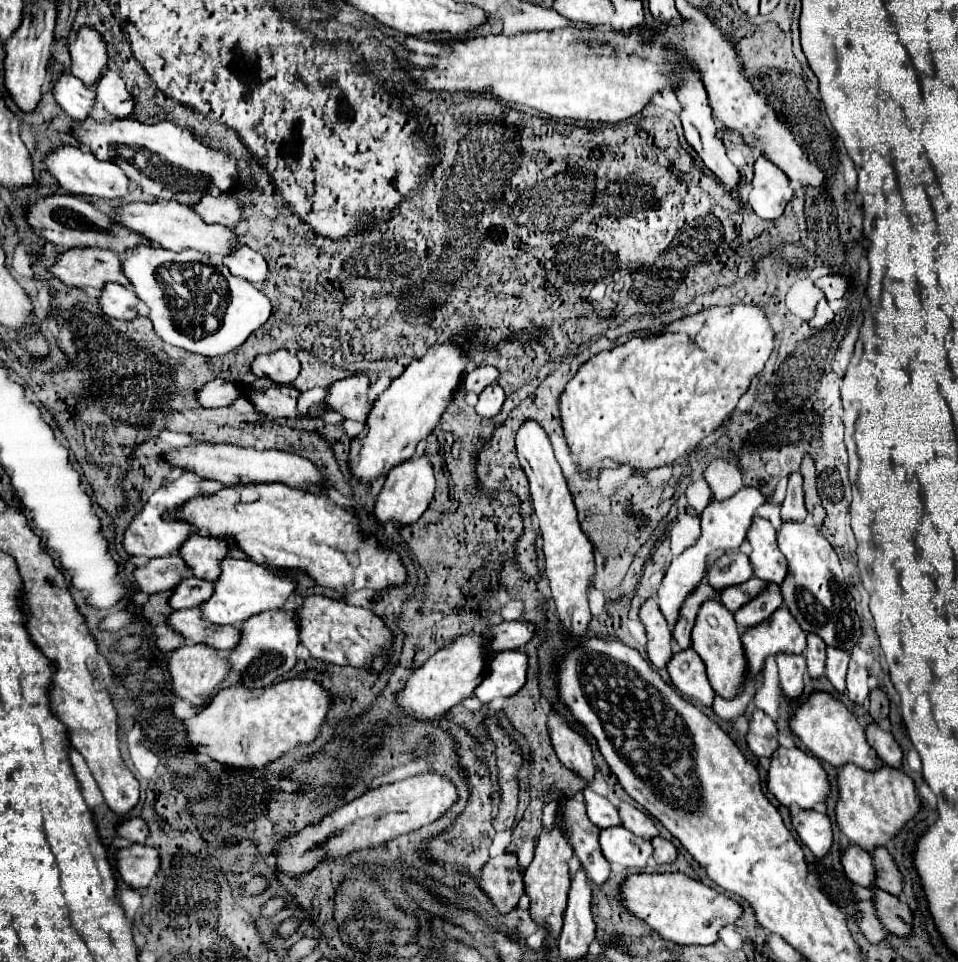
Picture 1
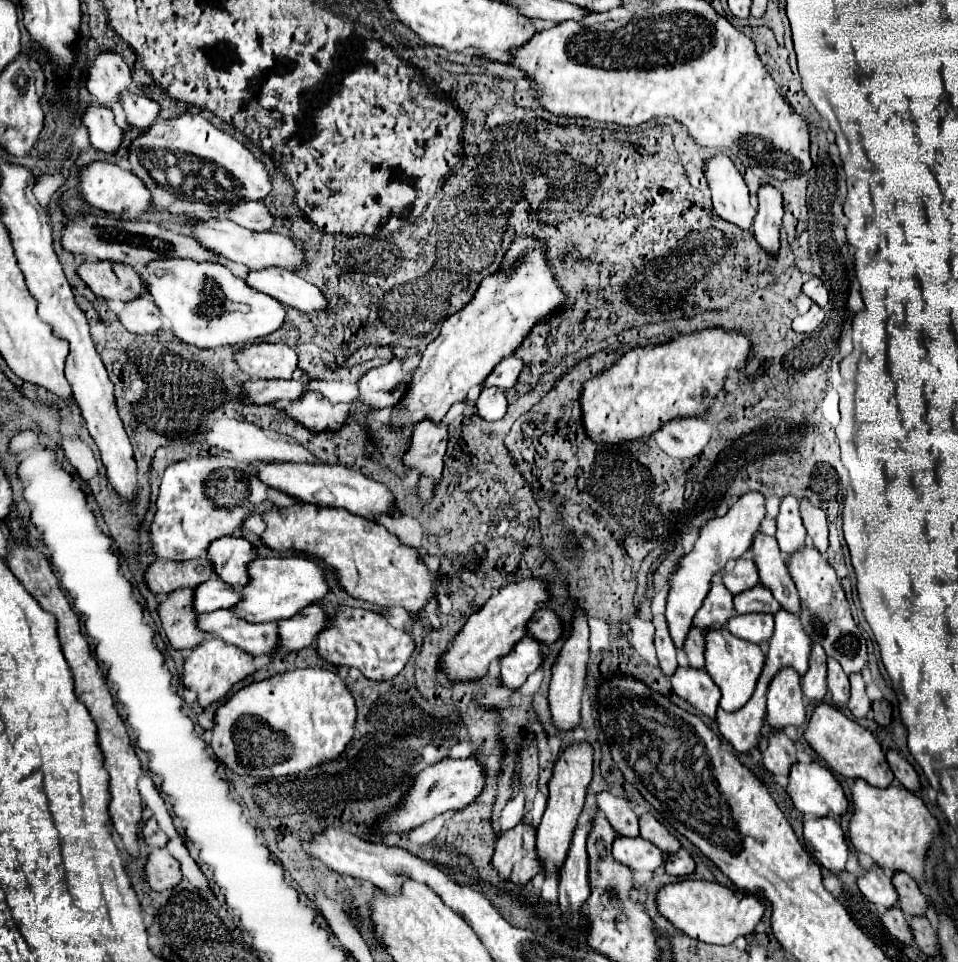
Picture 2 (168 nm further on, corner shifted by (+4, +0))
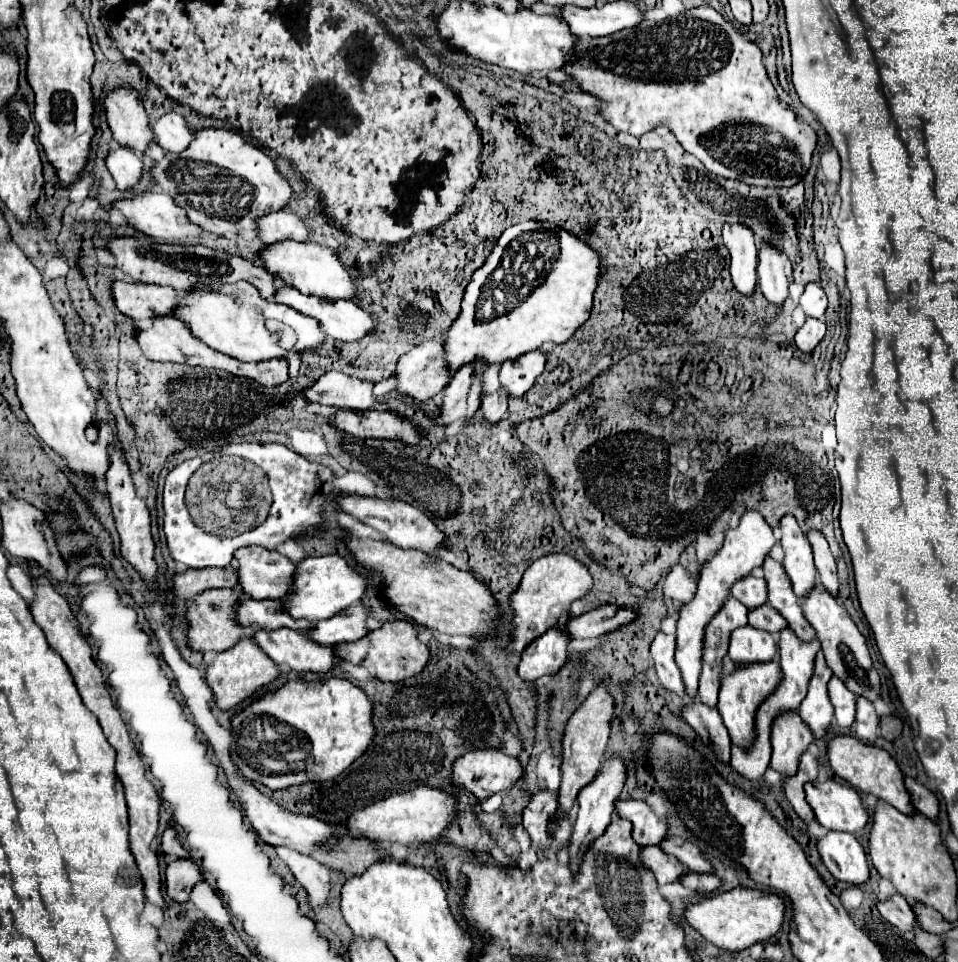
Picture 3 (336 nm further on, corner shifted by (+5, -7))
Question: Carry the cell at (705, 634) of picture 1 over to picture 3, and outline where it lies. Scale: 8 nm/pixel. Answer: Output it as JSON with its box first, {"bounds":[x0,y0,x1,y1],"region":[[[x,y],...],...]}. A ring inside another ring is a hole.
{"bounds":[718,657,782,749],"region":[[[778,657],[774,661],[768,661],[766,665],[752,665],[750,669],[732,669],[728,677],[722,677],[720,687],[720,699],[718,699],[718,711],[722,715],[722,721],[732,737],[732,743],[750,749],[756,741],[756,711],[758,707],[776,691],[776,687],[782,681],[782,669],[778,663]]]}

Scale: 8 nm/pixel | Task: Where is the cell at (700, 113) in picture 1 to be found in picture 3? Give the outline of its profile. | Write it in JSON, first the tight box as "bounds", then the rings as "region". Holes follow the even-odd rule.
{"bounds":[722,225,758,297],"region":[[[724,225],[722,237],[732,259],[730,275],[734,287],[746,297],[754,295],[758,285],[758,275],[756,275],[758,249],[754,245],[754,237],[750,229],[742,225]]]}

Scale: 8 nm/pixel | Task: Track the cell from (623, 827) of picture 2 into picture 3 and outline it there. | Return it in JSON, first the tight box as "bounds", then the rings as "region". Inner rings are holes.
{"bounds":[616,799,668,845],"region":[[[642,799],[616,801],[616,811],[634,825],[634,841],[638,845],[660,845],[668,835],[668,821],[658,817],[652,807]]]}

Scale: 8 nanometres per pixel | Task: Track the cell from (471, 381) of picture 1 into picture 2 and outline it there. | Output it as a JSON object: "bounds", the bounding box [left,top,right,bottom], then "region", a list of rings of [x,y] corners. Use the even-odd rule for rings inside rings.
{"bounds":[483,356,523,390],"region":[[[509,356],[509,358],[505,358],[503,362],[499,362],[495,366],[495,370],[487,376],[483,386],[487,386],[487,388],[497,386],[497,388],[509,390],[517,382],[517,376],[519,376],[521,370],[523,370],[523,362],[515,356]]]}

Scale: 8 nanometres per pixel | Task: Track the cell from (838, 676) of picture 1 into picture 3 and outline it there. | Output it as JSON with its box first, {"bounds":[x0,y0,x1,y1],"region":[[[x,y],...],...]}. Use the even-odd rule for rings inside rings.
{"bounds":[828,677,856,729],"region":[[[838,677],[830,679],[828,693],[830,693],[830,701],[836,709],[838,727],[850,729],[854,725],[854,717],[856,717],[856,695],[850,689],[846,689],[846,685],[842,685],[842,681]]]}

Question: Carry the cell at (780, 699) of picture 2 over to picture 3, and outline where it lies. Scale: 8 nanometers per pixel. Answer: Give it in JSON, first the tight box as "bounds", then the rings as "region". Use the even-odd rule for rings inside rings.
{"bounds":[770,713,814,777],"region":[[[798,713],[790,717],[780,717],[774,721],[772,729],[772,761],[770,767],[782,777],[794,777],[798,773],[798,763],[802,753],[814,741],[814,735],[802,725]]]}

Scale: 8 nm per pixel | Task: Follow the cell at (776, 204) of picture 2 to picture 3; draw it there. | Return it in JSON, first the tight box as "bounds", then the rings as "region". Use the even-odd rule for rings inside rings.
{"bounds":[758,245,792,307],"region":[[[762,245],[758,251],[758,287],[764,297],[782,307],[788,299],[788,285],[792,283],[792,265],[784,253],[778,253],[770,245]]]}

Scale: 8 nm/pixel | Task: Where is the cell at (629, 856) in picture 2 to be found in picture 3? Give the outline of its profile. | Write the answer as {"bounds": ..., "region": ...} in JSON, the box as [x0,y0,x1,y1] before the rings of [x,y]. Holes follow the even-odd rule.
{"bounds":[642,847,686,885],"region":[[[644,847],[642,849],[642,861],[652,869],[652,873],[656,875],[660,885],[678,881],[686,871],[686,867],[676,857],[664,853],[658,847]]]}

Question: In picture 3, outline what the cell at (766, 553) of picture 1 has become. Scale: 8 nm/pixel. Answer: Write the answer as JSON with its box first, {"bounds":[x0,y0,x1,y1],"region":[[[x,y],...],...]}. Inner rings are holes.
{"bounds":[762,557,816,641],"region":[[[766,557],[762,569],[766,573],[764,579],[768,583],[768,603],[790,623],[790,629],[796,633],[798,639],[814,641],[816,631],[802,615],[802,609],[798,605],[798,599],[792,593],[792,585],[784,567],[776,563],[772,557]]]}

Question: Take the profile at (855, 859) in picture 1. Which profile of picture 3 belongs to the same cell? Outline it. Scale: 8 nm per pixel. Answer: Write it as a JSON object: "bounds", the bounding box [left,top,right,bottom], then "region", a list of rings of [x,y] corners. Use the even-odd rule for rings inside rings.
{"bounds":[878,895,916,931],"region":[[[894,895],[886,903],[880,901],[878,911],[888,923],[892,923],[894,927],[898,927],[902,931],[914,931],[916,929],[916,913],[914,913],[914,909],[908,905],[908,901],[902,895]]]}

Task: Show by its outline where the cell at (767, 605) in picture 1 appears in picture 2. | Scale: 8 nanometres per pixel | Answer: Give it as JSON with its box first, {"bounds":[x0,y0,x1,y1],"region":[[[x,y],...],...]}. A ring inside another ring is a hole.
{"bounds":[727,612,773,642],"region":[[[753,612],[753,614],[745,614],[745,616],[733,616],[727,622],[727,628],[747,640],[747,642],[767,642],[771,638],[771,630],[773,630],[773,614],[763,614],[763,612]]]}

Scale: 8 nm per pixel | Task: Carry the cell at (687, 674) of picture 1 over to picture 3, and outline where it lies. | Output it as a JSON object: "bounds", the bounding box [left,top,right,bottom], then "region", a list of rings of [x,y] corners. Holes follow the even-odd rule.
{"bounds":[682,701,730,763],"region":[[[694,701],[694,705],[684,707],[682,717],[686,723],[698,733],[702,743],[712,745],[716,757],[722,763],[730,763],[730,735],[726,733],[726,727],[722,725],[722,717],[716,709],[710,709],[708,705],[702,705],[700,701]]]}

